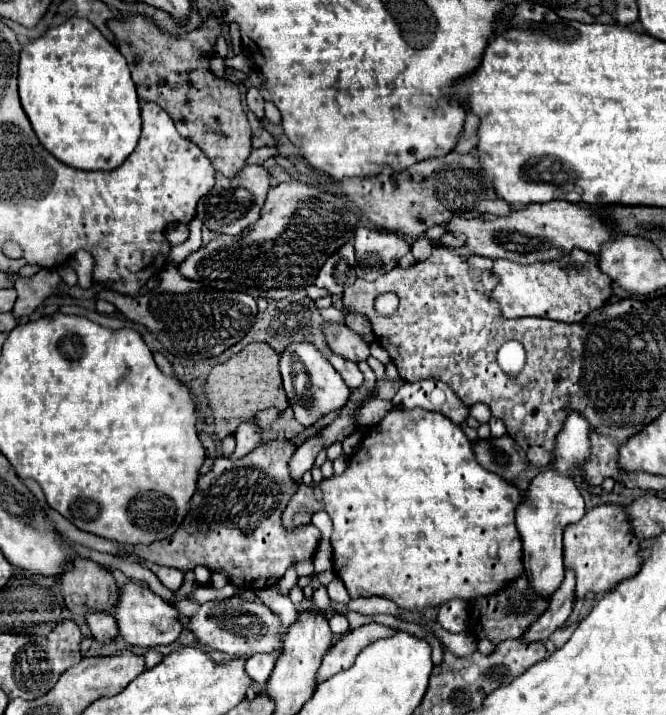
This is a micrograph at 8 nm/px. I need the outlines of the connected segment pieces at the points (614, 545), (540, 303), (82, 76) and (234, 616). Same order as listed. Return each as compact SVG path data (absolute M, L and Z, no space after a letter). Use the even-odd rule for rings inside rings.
M618 504L596 506L580 522L564 530L564 566L576 574L576 598L584 598L588 592L602 594L612 590L618 582L632 578L640 570L640 564L638 542L624 508Z
M578 248L552 262L516 264L510 260L494 260L492 272L498 284L490 296L500 304L502 316L506 318L538 316L560 322L580 322L612 296L612 282L596 270L596 256ZM604 288L606 292L602 292Z
M70 18L22 46L18 92L40 144L66 166L114 170L138 144L140 104L128 62L86 18Z
M236 596L224 602L202 604L200 610L186 620L186 628L196 636L200 644L230 656L252 656L258 652L268 652L272 646L276 646L276 618L272 618L272 610L262 602L244 602Z

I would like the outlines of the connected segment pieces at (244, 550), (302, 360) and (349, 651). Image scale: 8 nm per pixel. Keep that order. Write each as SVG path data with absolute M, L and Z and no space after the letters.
M278 440L266 442L264 446L252 450L240 460L234 458L216 458L214 466L208 474L198 478L198 490L190 498L190 510L178 530L164 540L156 540L148 546L132 546L132 556L138 562L152 562L158 566L170 566L178 568L180 572L194 570L196 566L204 566L210 572L220 572L228 576L228 580L236 588L250 588L250 590L262 590L274 586L284 572L298 564L298 562L312 562L314 552L320 542L320 530L316 526L304 526L298 532L286 532L280 514L292 494L296 492L296 486L292 486L292 478L288 478L288 458L294 454L294 446Z
M290 342L288 348L280 354L280 374L288 402L294 408L294 416L306 428L318 424L324 414L338 410L348 402L350 388L344 384L322 350L318 350L312 342Z
M372 622L372 624L364 624L360 628L354 628L354 630L348 630L346 634L342 634L334 642L332 650L324 656L324 662L322 662L320 674L318 674L318 684L332 678L340 670L346 670L348 666L352 666L352 662L356 660L360 650L364 650L374 640L386 638L392 632L394 630L386 630L386 626Z

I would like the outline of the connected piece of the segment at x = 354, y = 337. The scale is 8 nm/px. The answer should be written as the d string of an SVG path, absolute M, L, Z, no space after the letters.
M326 322L324 332L326 332L328 346L334 354L338 354L346 360L352 360L352 362L360 362L370 356L368 344L356 332L352 332L346 324Z

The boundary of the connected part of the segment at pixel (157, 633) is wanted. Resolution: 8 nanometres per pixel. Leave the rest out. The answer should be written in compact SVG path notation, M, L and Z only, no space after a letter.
M128 582L122 586L118 602L114 604L114 618L116 618L122 638L128 644L144 646L144 648L172 644L180 636L180 630L182 630L176 608L168 604L166 600L162 600L158 594L154 594L148 586L134 584L134 582Z

